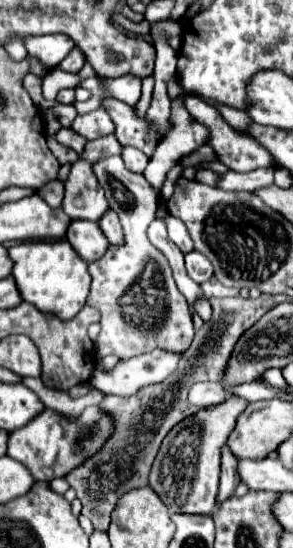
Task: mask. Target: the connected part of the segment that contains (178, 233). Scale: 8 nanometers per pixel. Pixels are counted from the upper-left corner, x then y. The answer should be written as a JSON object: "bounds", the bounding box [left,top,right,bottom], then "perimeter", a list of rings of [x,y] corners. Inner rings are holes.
{"bounds":[156,206,194,254],"perimeter":[[[158,206],[158,212],[156,212],[156,218],[166,222],[170,240],[172,240],[184,254],[188,254],[188,252],[194,250],[194,244],[192,244],[192,240],[190,240],[190,236],[188,236],[187,228],[180,219],[170,216],[168,212],[162,212],[160,206]]]}

